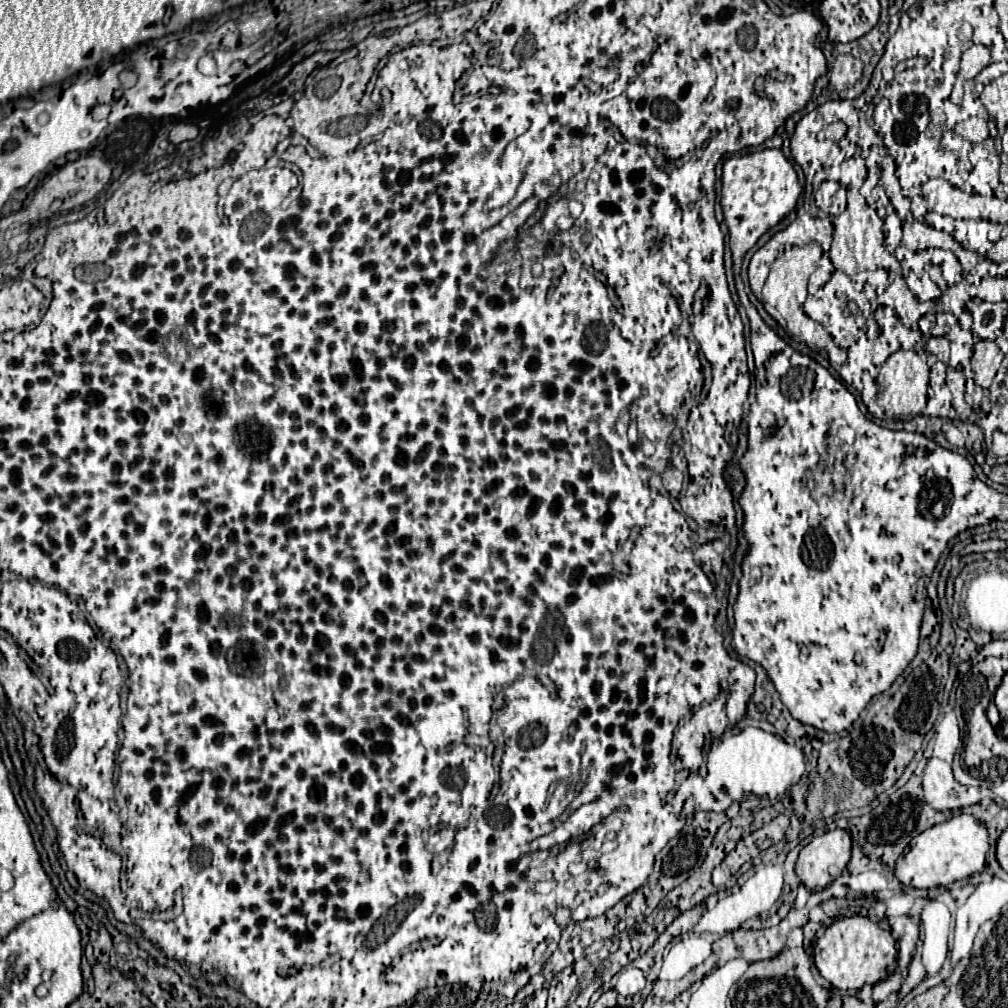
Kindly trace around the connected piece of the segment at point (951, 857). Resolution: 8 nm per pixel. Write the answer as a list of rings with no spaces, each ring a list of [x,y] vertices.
[[[960,814],[916,836],[910,842],[908,852],[902,854],[896,862],[896,878],[904,886],[922,888],[922,890],[948,886],[956,880],[966,880],[968,876],[982,872],[986,866],[988,848],[990,848],[990,840],[988,840],[986,826],[970,814]]]

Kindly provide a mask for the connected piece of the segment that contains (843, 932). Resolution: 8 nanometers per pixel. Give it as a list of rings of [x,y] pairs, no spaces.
[[[864,916],[836,920],[822,930],[814,942],[814,964],[818,972],[838,990],[858,992],[864,984],[876,984],[888,978],[888,966],[894,964],[898,954],[892,934]]]

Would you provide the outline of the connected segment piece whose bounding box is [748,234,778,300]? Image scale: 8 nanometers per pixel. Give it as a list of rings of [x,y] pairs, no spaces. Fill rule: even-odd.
[[[774,234],[750,260],[748,278],[750,278],[750,288],[752,288],[754,296],[758,296],[758,300],[762,298],[761,291],[764,280],[768,276],[768,266],[776,256],[778,256],[778,252],[776,252],[776,234]]]

